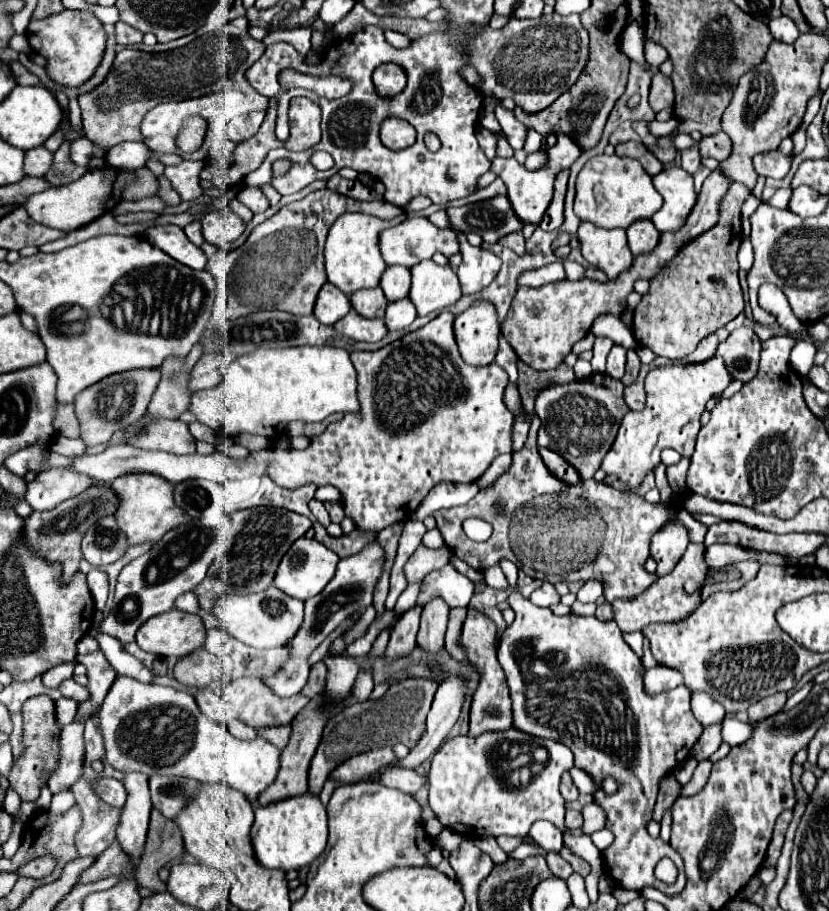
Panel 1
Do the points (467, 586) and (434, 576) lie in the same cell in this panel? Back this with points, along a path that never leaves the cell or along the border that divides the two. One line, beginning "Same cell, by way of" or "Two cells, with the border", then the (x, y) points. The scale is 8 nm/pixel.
Same cell, by way of (446, 585)

